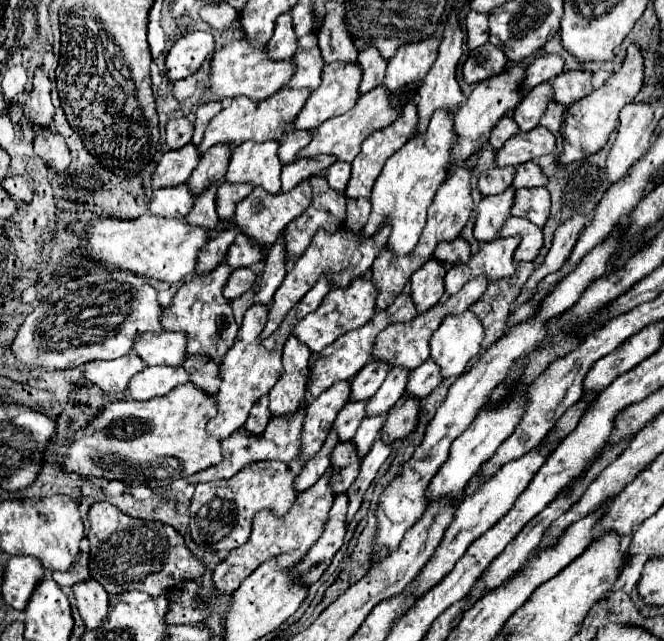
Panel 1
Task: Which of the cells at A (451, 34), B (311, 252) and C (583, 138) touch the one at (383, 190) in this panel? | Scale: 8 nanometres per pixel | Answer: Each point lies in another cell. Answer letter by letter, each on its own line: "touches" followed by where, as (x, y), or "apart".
A: touches (430, 121)
B: touches (376, 233)
C: apart

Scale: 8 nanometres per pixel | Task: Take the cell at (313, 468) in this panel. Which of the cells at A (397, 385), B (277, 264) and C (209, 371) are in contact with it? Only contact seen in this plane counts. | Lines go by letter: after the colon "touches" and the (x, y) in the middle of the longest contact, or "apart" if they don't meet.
A: apart
B: apart
C: apart

